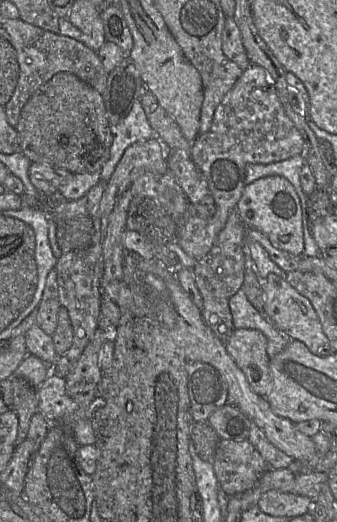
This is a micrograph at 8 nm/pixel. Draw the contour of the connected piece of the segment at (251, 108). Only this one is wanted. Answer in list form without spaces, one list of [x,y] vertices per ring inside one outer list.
[[[251,64],[216,108],[210,129],[191,142],[190,157],[207,182],[216,211],[210,218],[202,219],[191,213],[188,204],[188,215],[178,227],[180,247],[196,261],[204,257],[214,245],[229,214],[235,211],[246,186],[247,167],[280,162],[304,155],[304,151],[303,137],[286,115],[269,74],[261,66]]]

